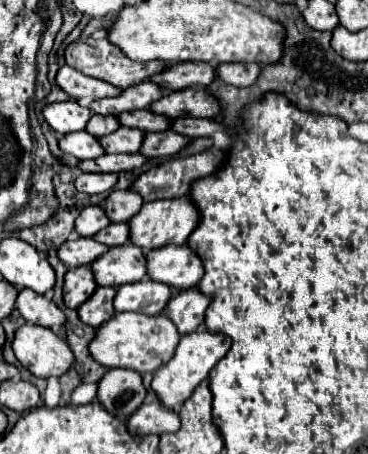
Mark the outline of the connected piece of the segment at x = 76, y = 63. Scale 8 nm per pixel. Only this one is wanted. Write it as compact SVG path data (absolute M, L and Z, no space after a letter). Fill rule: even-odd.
M87 39L87 47L81 47L79 43L71 43L65 51L65 61L67 61L67 65L79 69L81 73L95 77L95 79L101 79L101 81L107 81L107 83L121 87L121 89L143 83L149 77L153 77L155 73L163 73L163 69L167 69L165 61L149 61L147 65L131 61L129 57L125 57L125 53L117 45L111 45L111 41L107 41L107 39L101 39L101 41Z

